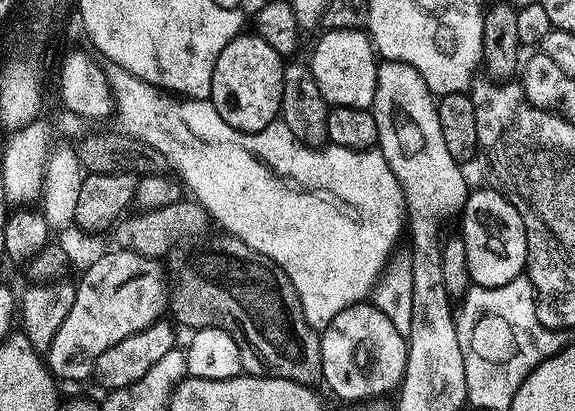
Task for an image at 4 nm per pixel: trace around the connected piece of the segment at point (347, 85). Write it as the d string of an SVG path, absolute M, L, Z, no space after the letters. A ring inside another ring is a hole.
M329 29L315 45L309 68L328 106L370 109L377 95L380 62L371 38L363 29Z

